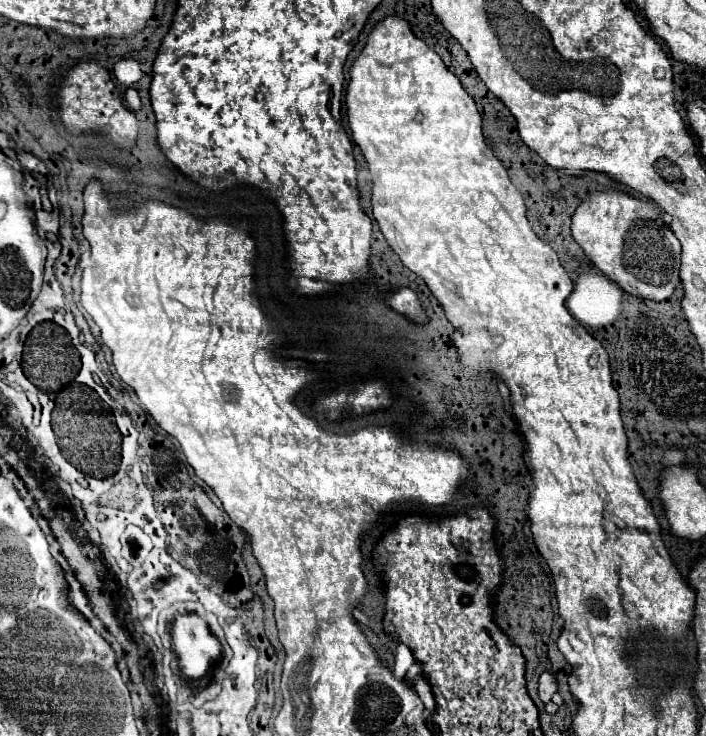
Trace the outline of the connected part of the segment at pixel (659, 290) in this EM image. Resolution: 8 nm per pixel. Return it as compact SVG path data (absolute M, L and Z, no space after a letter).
M601 191L587 197L577 211L573 213L571 231L575 241L581 245L585 255L593 261L593 265L613 283L617 283L625 293L651 299L651 301L665 301L673 295L679 283L679 265L681 265L681 247L667 223L661 217L661 211L653 207L647 199L633 199L627 193L619 191Z

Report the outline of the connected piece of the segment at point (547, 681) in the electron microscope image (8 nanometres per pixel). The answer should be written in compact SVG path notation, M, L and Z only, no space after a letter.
M545 671L545 673L541 673L541 677L539 677L539 697L541 697L541 701L543 703L549 703L551 701L551 695L557 691L557 681L555 681L555 677L549 673L549 671Z

